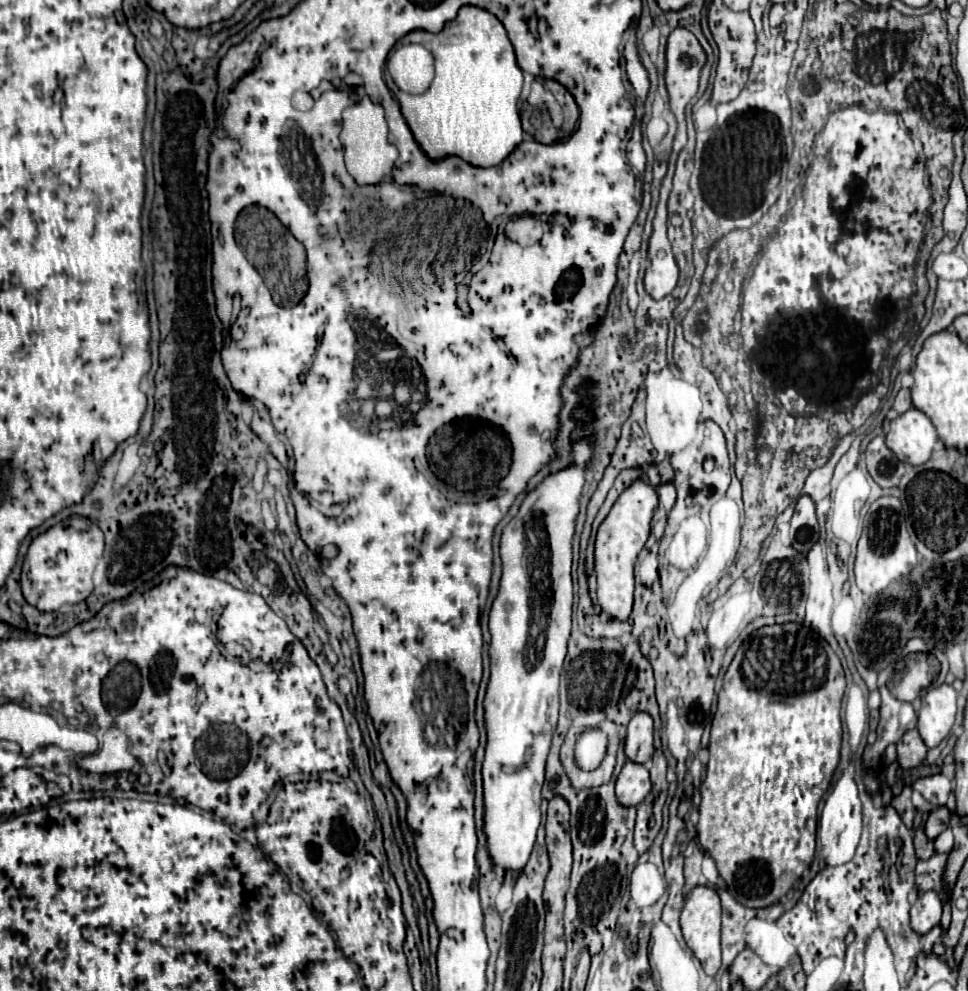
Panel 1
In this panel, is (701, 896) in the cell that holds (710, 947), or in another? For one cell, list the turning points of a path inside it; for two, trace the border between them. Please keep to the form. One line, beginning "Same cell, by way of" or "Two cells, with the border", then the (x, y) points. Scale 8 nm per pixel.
Same cell, by way of (699, 941)

